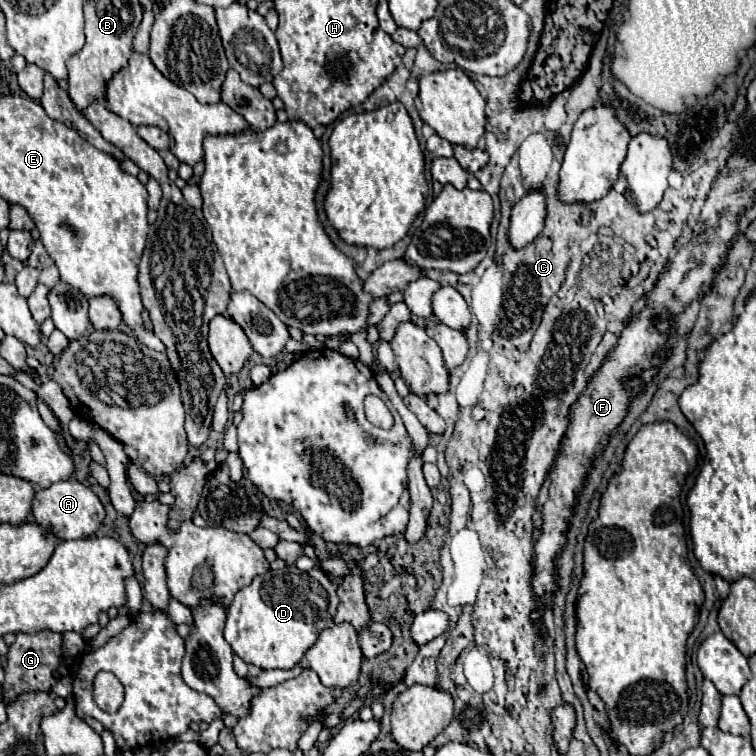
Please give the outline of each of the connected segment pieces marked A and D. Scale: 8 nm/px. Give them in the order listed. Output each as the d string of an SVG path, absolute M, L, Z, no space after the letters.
M75 478L69 480L59 480L51 484L49 488L41 488L35 492L33 498L33 518L43 526L53 532L57 532L57 540L71 540L71 538L89 538L97 532L105 518L103 504L99 502L97 494L81 484Z
M285 566L281 570L269 570L261 576L257 576L247 588L241 588L233 602L227 608L227 624L223 630L225 640L233 648L233 652L245 660L247 664L253 664L257 668L269 670L269 668L293 668L299 664L299 660L305 656L305 652L317 642L317 636L323 628L331 624L329 614L329 594L327 594L327 582L321 574L321 570L313 568L311 572L301 572L297 566Z

